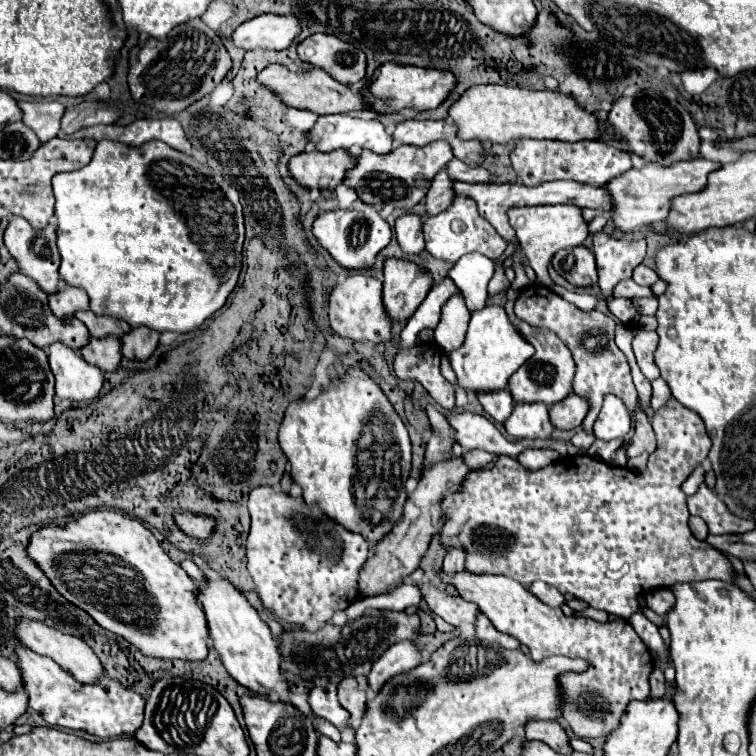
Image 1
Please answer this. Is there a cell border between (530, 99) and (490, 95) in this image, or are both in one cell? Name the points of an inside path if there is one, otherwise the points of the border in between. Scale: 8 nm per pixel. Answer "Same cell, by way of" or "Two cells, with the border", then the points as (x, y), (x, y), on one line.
Same cell, by way of (510, 96)

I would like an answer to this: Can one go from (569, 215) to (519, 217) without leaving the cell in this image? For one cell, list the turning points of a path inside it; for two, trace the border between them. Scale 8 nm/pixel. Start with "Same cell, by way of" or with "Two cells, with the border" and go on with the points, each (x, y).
Same cell, by way of (558, 229), (521, 213)

